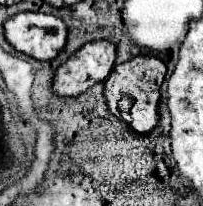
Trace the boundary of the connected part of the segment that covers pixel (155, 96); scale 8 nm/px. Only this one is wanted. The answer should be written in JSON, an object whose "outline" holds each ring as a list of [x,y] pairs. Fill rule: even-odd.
{"outline":[[[136,56],[124,64],[118,64],[104,84],[110,112],[120,118],[118,102],[122,96],[128,96],[134,100],[134,132],[138,134],[152,132],[152,128],[156,128],[156,124],[160,122],[158,102],[160,102],[160,86],[164,82],[164,76],[166,76],[166,64],[154,56]]]}

